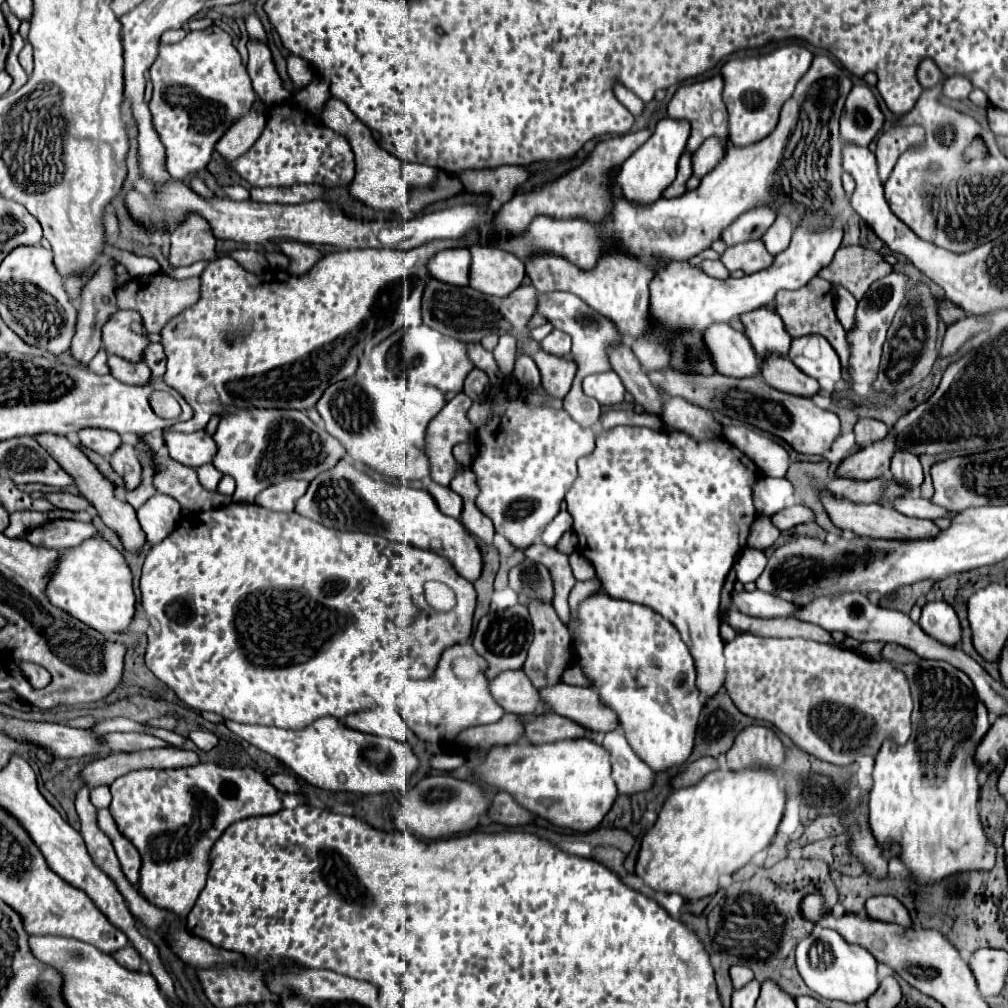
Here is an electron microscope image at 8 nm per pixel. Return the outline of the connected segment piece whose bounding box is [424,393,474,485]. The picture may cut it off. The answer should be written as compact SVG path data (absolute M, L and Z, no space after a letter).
M458 393L446 407L430 421L428 431L426 431L426 457L430 463L430 479L438 485L448 485L452 479L452 473L456 473L456 459L452 457L452 447L462 441L472 441L474 439L474 425L468 423L466 411L470 409L472 401L468 395Z

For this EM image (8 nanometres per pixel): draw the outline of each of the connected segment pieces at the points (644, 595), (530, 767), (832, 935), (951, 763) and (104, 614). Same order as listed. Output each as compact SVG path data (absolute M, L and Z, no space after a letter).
M614 427L614 429L598 433L594 451L578 461L578 477L572 485L572 489L566 493L568 513L574 519L572 527L578 535L578 549L594 565L596 577L602 581L602 587L612 597L636 601L636 603L656 609L656 613L668 617L676 625L676 629L680 631L680 637L684 637L684 643L688 645L688 649L694 657L696 673L698 673L696 685L704 697L712 697L712 693L716 693L716 689L722 689L722 685L724 685L724 655L722 655L724 641L720 637L720 595L722 595L722 585L724 585L736 557L746 547L750 527L758 515L754 501L752 501L754 499L752 485L758 479L760 479L760 471L758 471L756 463L750 457L746 457L736 445L724 441L724 437L710 437L710 439L698 441L692 435L682 433L682 431L668 433L668 431L652 431L648 427Z
M564 739L544 745L518 741L494 745L486 749L480 765L470 765L484 785L510 793L530 813L574 831L592 831L598 827L618 793L610 775L606 749L590 739Z
M814 927L796 947L796 965L804 983L824 999L840 999L846 1003L866 1001L878 987L876 959L860 945L852 945L840 937L838 931L828 927Z
M864 641L856 651L872 661L890 663L892 667L900 669L906 675L914 699L914 711L912 711L912 735L908 743L898 745L896 741L886 739L876 755L872 773L874 787L870 791L870 829L872 833L876 833L876 841L880 841L880 845L886 845L886 849L888 841L900 841L902 845L900 861L912 871L912 875L920 883L934 883L958 871L992 869L996 859L996 847L986 839L980 825L976 809L980 793L978 785L980 765L974 759L976 747L990 727L988 709L976 695L976 689L972 681L966 677L966 673L952 667L950 663L922 659L900 665L890 659L884 659L881 654L882 648L881 642Z
M98 535L58 553L54 571L48 575L46 597L54 607L72 613L72 617L100 633L122 631L134 617L132 573L124 563L124 555Z

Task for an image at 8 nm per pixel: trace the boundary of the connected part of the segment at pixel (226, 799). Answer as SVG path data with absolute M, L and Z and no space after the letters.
M214 763L194 765L190 769L136 769L118 777L110 785L112 805L110 813L116 817L118 829L138 847L142 855L140 869L140 893L154 905L174 911L176 915L190 913L200 891L204 889L208 869L210 869L210 851L218 837L236 821L254 817L254 815L272 815L282 803L278 791L266 781L260 771L254 769L232 769L220 767Z

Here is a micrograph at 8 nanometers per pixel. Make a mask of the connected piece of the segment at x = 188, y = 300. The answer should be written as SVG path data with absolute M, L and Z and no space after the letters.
M154 273L154 275L142 275L136 279L126 281L116 289L116 299L118 299L118 309L134 309L142 315L144 327L148 333L160 333L164 325L190 309L192 305L198 303L200 299L200 277L192 279L174 279L168 273Z

